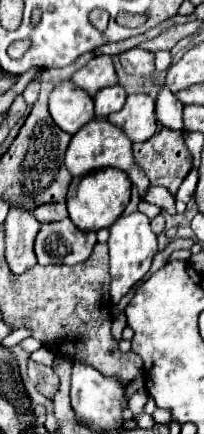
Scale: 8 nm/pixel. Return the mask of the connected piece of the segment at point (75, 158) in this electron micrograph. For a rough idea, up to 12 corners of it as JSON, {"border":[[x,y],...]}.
{"border":[[106,118],[70,140],[66,168],[84,176],[124,170],[140,194],[148,178],[136,166],[132,142]]}

